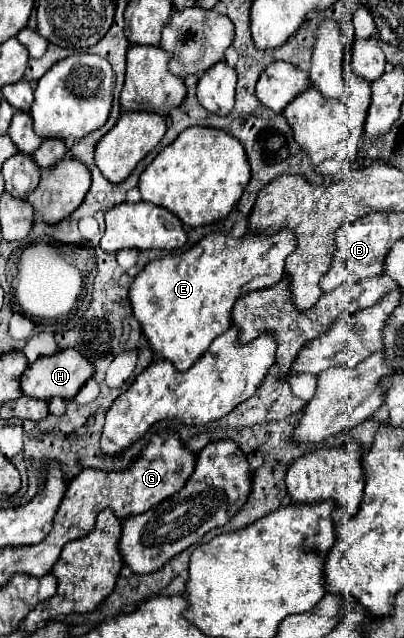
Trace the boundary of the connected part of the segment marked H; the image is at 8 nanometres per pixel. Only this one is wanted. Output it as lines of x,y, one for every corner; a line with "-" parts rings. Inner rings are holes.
61,349
55,355
49,357
39,357
35,363
31,363
23,377
21,377
21,389
23,395
33,397
33,399
51,399
51,397
63,397
63,399
73,399
79,389
85,385
89,377
93,377
95,367
87,357
79,355
73,349

